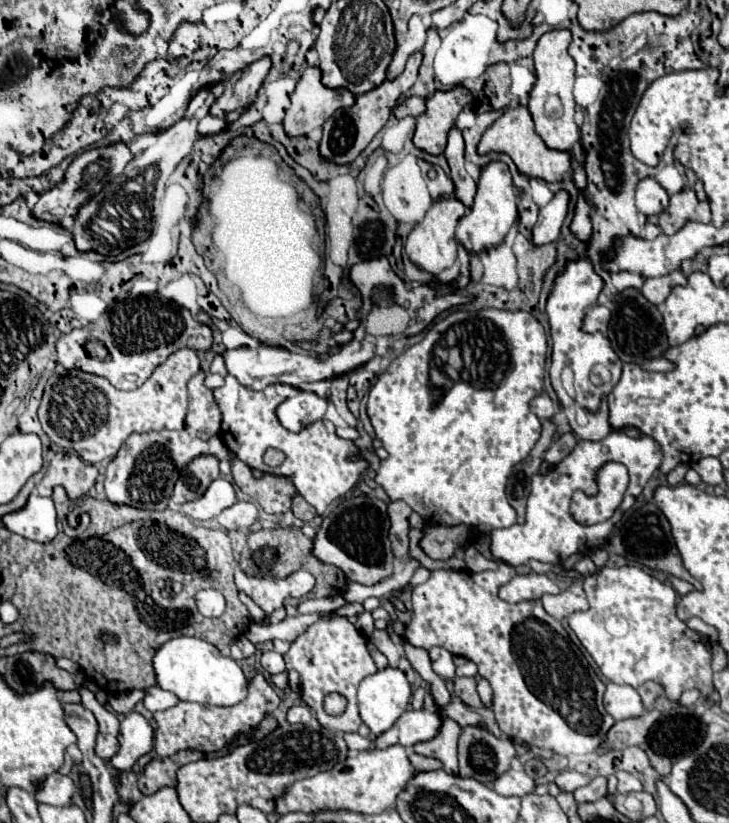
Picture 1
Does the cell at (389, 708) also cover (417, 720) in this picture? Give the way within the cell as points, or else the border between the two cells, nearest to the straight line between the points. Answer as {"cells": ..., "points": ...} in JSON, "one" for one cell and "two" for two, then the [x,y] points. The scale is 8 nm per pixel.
{"cells":"two","points":[[373,737],[383,735],[388,731],[408,709]]}

